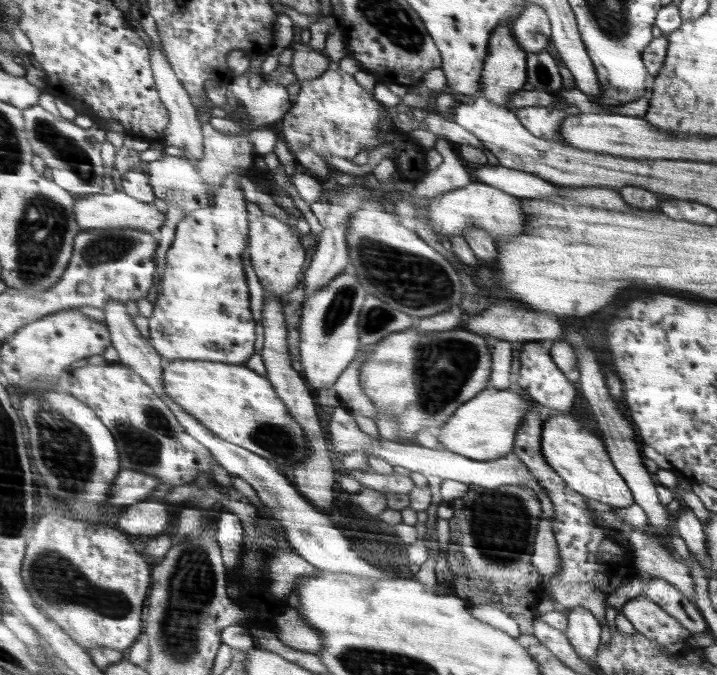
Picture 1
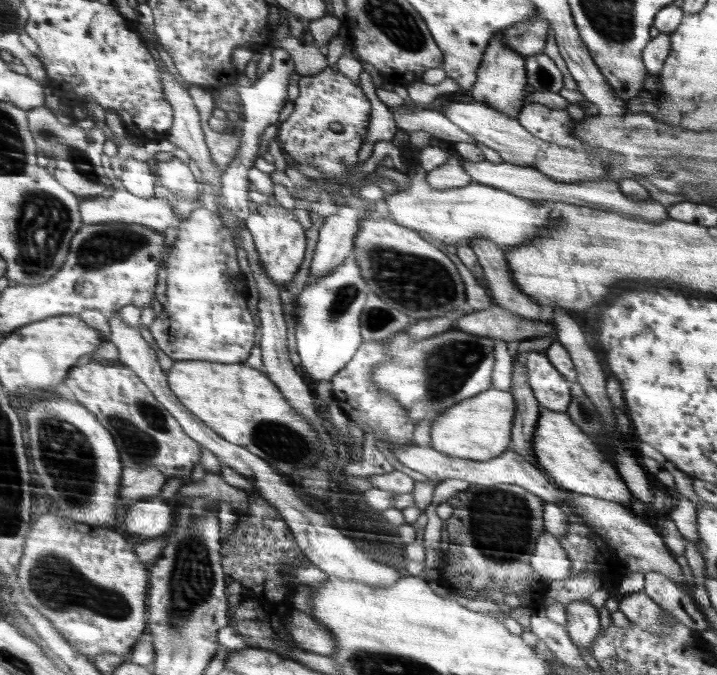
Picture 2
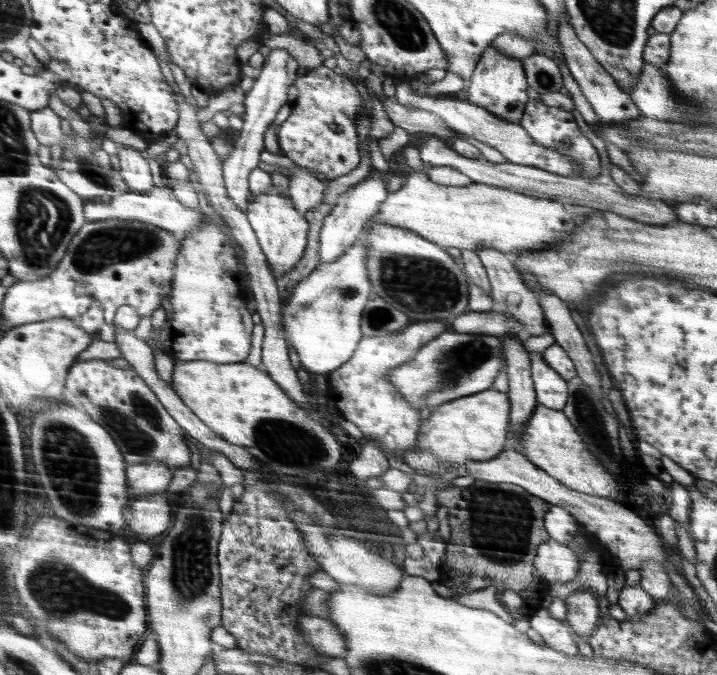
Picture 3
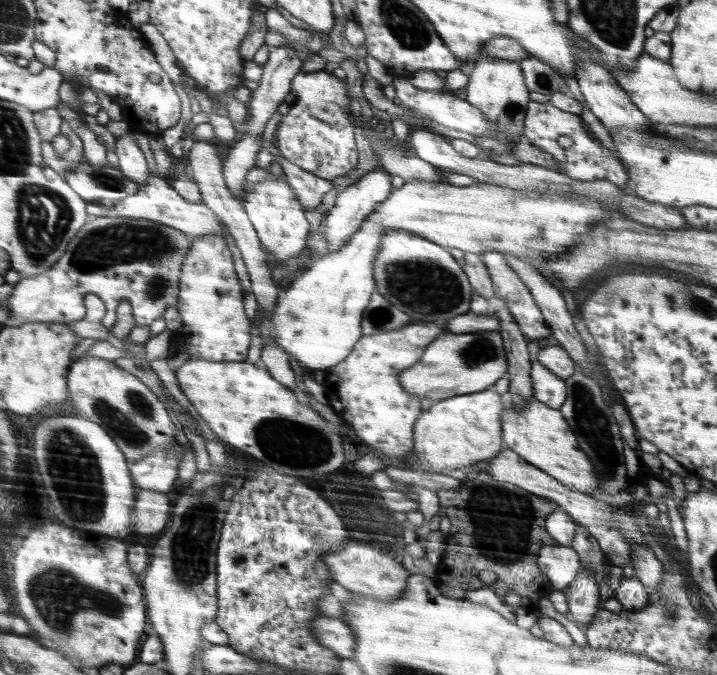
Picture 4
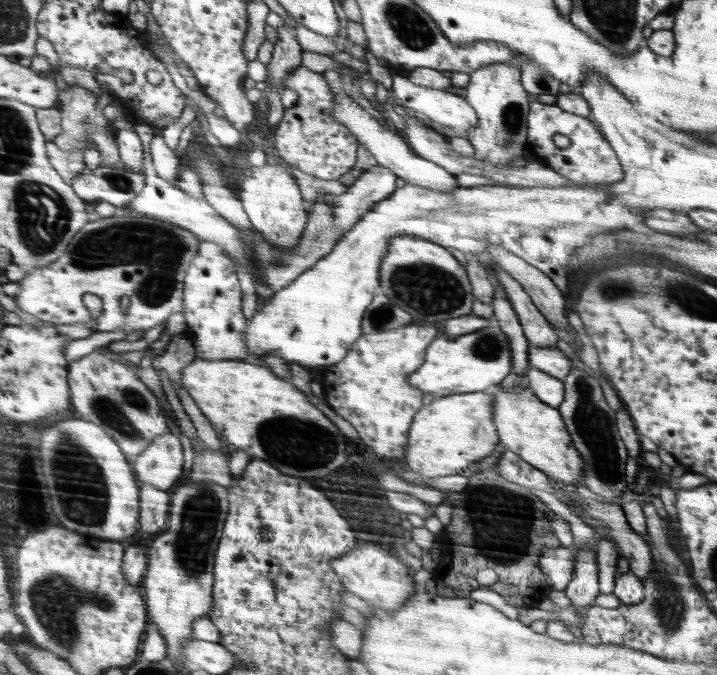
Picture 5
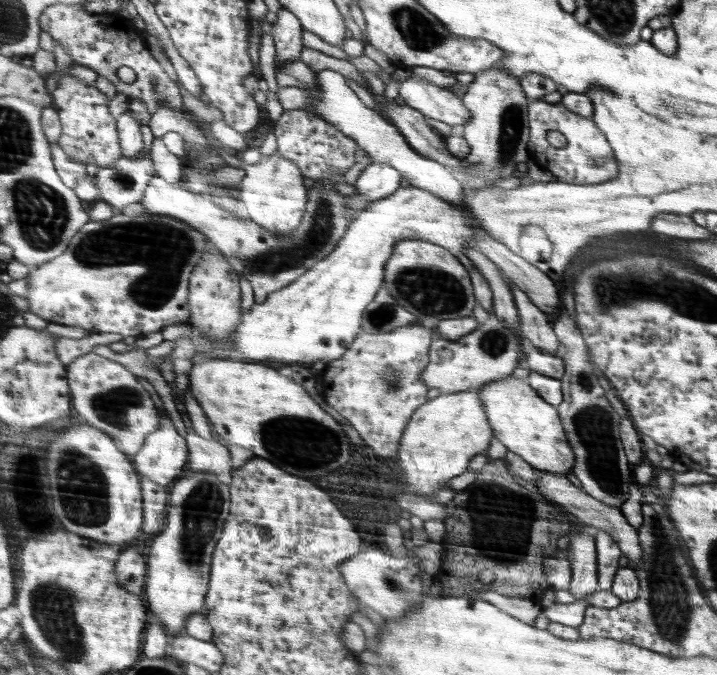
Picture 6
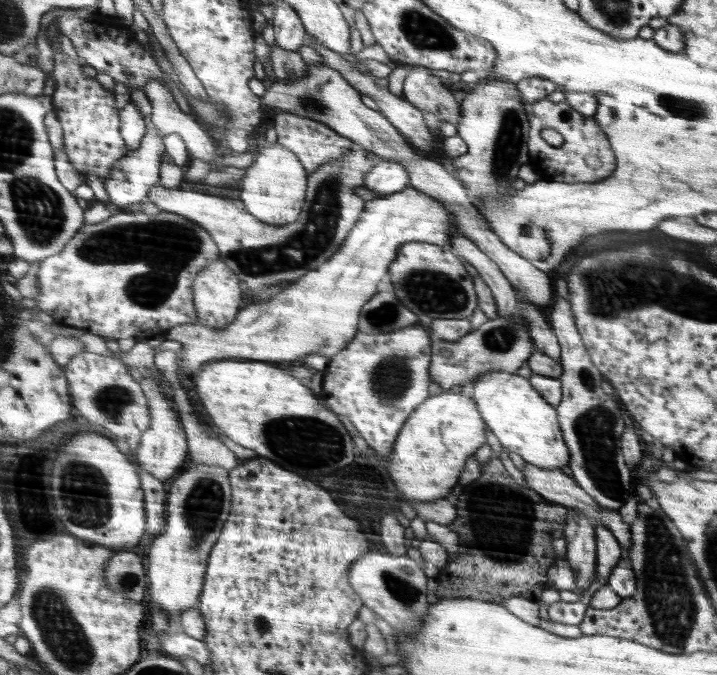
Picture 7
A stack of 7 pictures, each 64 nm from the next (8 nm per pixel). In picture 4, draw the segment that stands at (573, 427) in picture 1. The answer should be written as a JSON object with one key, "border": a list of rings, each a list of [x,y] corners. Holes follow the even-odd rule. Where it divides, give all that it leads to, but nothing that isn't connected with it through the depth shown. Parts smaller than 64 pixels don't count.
{"border":[[[503,396],[501,432],[503,448],[517,452],[525,462],[543,470],[545,474],[561,482],[565,488],[571,488],[573,492],[581,494],[585,490],[597,490],[597,476],[593,472],[593,466],[587,460],[587,456],[579,450],[577,440],[565,424],[559,410],[535,400],[533,396],[523,406],[515,406],[507,400],[507,396]]]}

